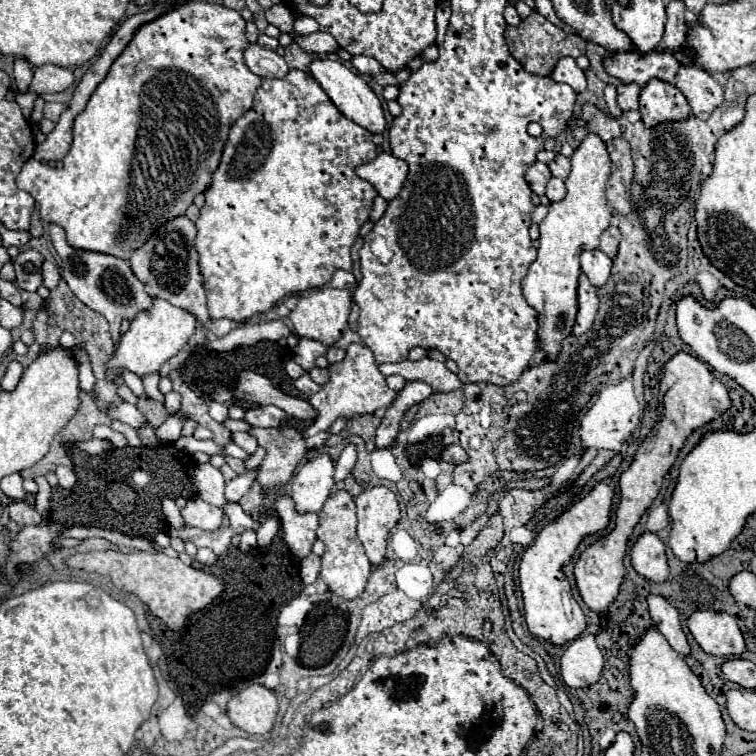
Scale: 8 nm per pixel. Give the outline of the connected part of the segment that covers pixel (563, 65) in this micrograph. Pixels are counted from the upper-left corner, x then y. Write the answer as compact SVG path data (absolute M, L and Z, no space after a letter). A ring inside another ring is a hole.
M561 58L561 60L557 62L551 78L553 78L555 82L565 82L565 84L569 84L575 92L583 92L585 86L587 86L585 74L577 68L577 64L575 64L573 58Z

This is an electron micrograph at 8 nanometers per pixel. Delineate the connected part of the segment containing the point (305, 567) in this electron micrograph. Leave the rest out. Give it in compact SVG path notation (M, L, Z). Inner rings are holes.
M309 554L309 556L301 562L301 580L303 580L305 584L311 584L317 576L319 576L319 556Z

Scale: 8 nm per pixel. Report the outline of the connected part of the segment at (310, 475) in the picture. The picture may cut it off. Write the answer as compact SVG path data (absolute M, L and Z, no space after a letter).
M329 454L305 462L291 480L291 496L299 512L319 512L333 490L335 462Z

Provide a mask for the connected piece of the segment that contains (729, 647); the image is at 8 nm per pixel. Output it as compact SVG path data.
M695 610L687 620L687 628L707 654L731 658L741 656L745 650L743 634L735 618L727 612Z

